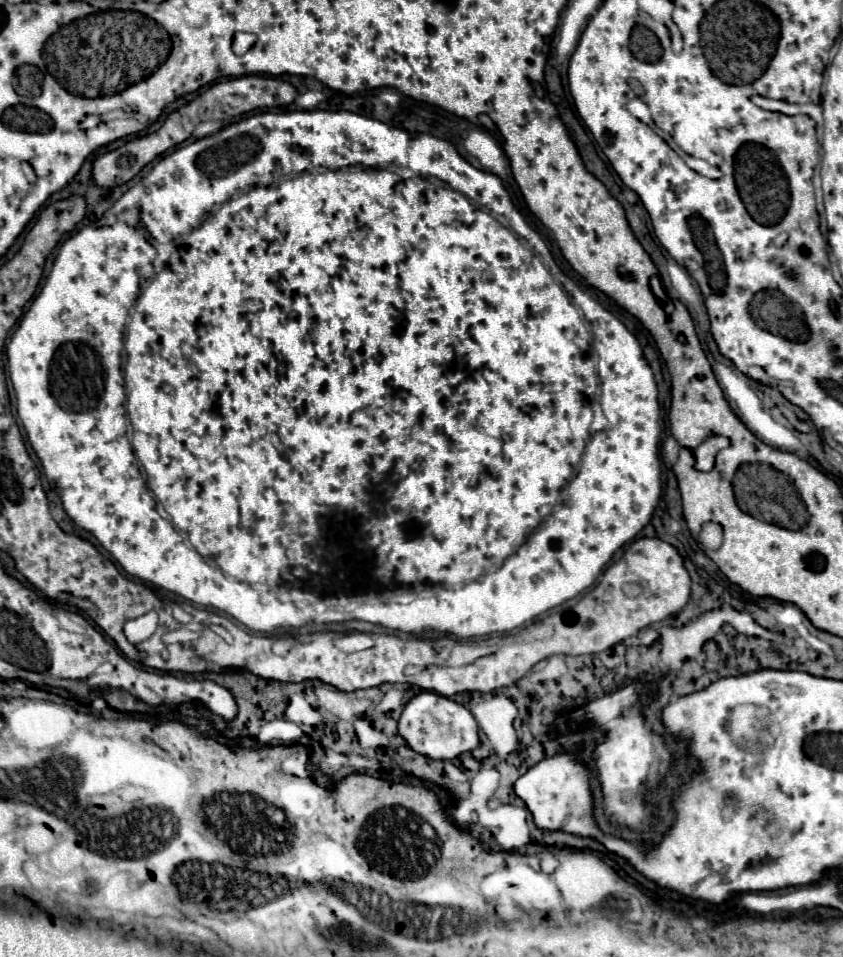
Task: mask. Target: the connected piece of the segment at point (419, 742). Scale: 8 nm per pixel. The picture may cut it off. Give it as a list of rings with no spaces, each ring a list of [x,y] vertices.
[[[421,692],[413,696],[398,721],[398,734],[407,742],[407,746],[431,760],[451,760],[463,752],[477,748],[477,732],[477,722],[467,708],[435,692]]]

